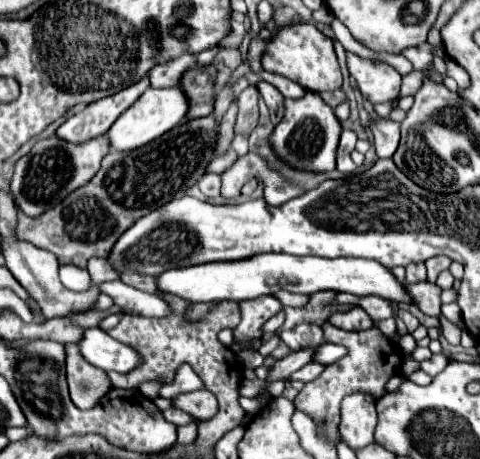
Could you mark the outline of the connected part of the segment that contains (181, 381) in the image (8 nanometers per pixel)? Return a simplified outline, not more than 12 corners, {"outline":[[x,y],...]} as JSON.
{"outline":[[188,364],[180,366],[176,380],[162,386],[158,396],[172,398],[180,392],[204,388]]}

